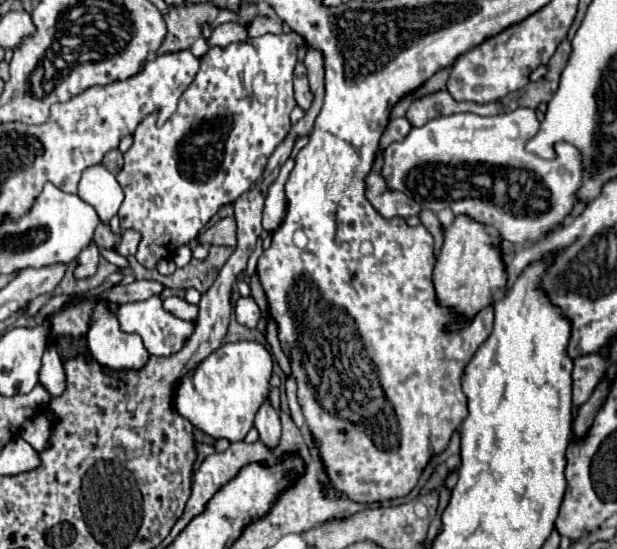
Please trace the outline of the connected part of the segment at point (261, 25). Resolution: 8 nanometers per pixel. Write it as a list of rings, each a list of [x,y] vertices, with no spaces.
[[[257,16],[251,24],[249,24],[249,36],[261,36],[261,34],[279,34],[281,32],[281,24],[275,22],[273,18],[267,16]]]

